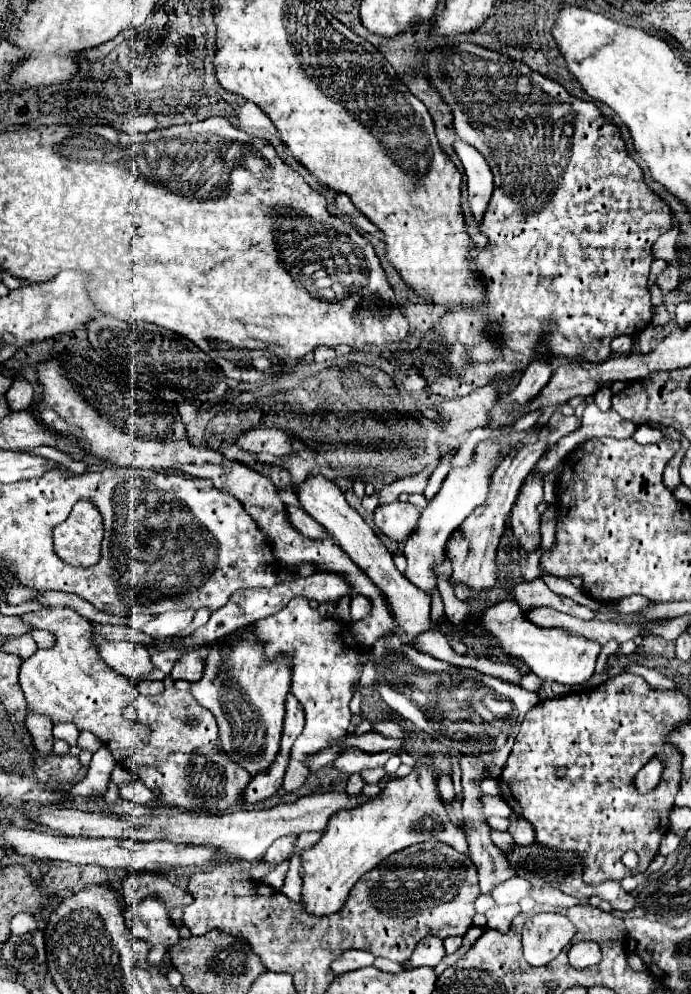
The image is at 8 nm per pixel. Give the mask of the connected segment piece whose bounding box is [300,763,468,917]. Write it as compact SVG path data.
M422 763L416 765L408 777L390 779L380 797L370 799L362 807L338 811L330 819L322 839L314 847L302 851L300 863L304 875L300 901L306 913L314 917L334 915L342 909L350 889L366 871L374 869L388 855L426 839L438 839L468 855L464 833L448 819L444 803L438 797L434 767Z

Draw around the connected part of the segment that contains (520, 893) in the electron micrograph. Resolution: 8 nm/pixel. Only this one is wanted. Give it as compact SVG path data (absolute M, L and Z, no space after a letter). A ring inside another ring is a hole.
M512 877L504 883L500 883L494 891L492 891L492 897L498 905L510 905L510 903L518 903L520 899L528 897L532 891L532 885L530 881L522 879L522 877Z

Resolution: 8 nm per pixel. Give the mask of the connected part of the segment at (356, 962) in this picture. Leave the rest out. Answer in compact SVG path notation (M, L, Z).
M344 951L334 963L332 963L332 971L338 973L346 973L346 971L356 971L362 969L366 965L372 965L374 957L366 951Z

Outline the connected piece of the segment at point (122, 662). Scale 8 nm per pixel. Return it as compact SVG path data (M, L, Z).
M106 641L104 645L98 647L98 653L114 671L128 677L130 681L144 679L144 673L148 669L154 669L150 661L150 651L142 645L134 645L126 641L124 643Z

